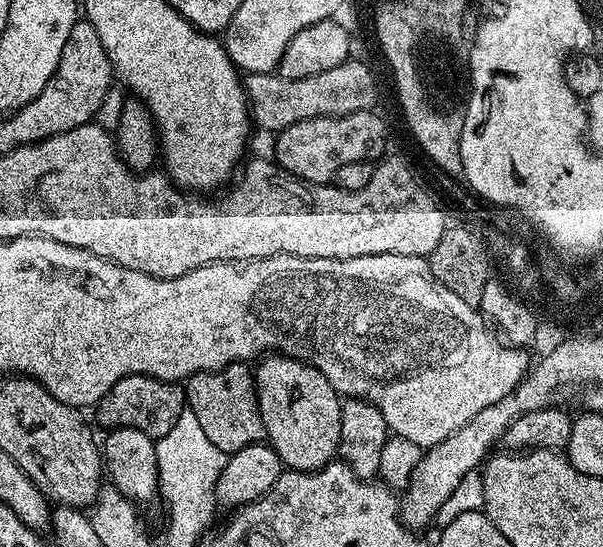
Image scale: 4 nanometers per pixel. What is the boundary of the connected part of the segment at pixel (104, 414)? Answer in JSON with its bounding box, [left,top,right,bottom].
[93,376,185,438]

